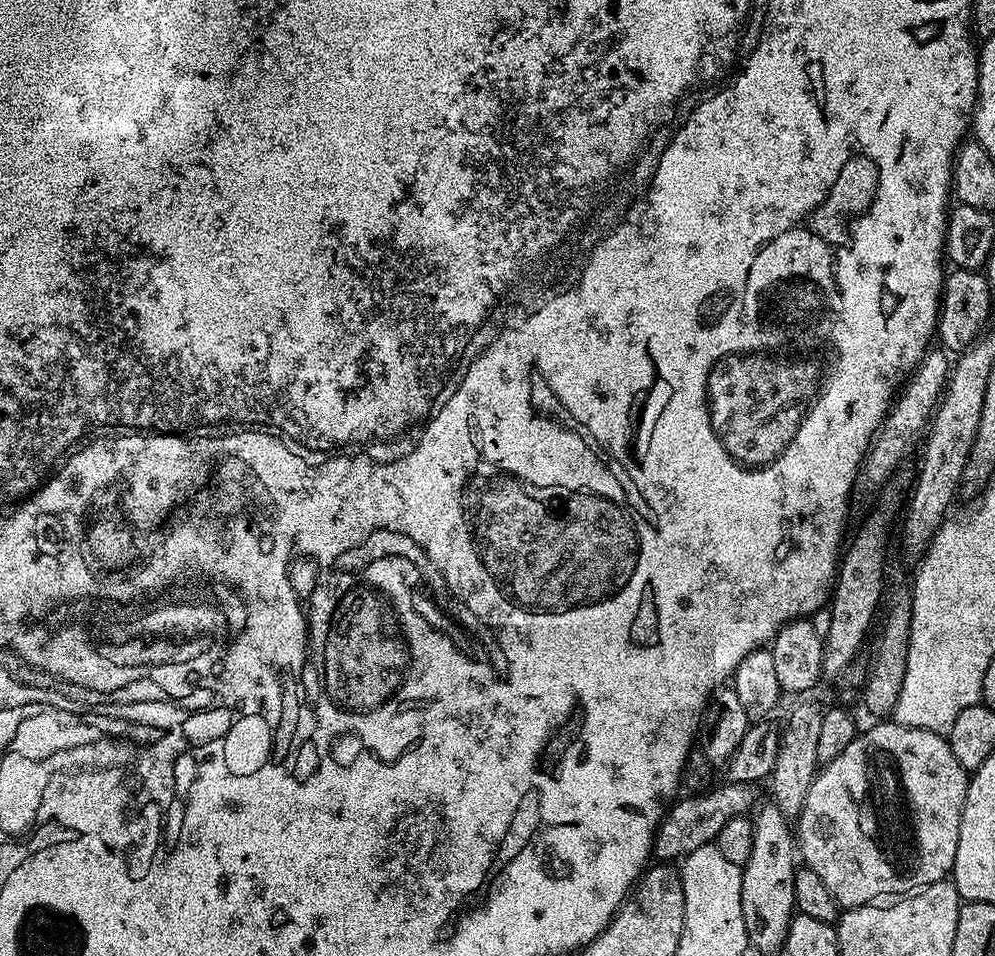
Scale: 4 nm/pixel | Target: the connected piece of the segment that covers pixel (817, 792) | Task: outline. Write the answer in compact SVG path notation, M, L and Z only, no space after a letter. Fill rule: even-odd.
M876 722L869 732L857 734L838 758L817 771L794 824L799 855L806 867L826 882L830 894L844 910L885 898L900 898L928 884L937 884L954 866L969 779L970 774L954 758L954 750L950 750L939 731Z

